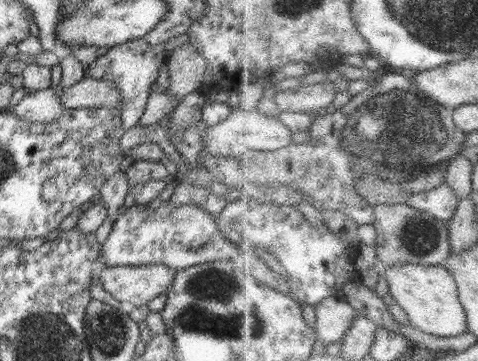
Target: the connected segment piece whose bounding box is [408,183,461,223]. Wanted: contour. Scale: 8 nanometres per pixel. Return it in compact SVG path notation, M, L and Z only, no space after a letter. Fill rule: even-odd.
M446 183L444 186L434 188L429 192L414 193L408 204L449 223L458 212L461 199L457 196L456 190Z

